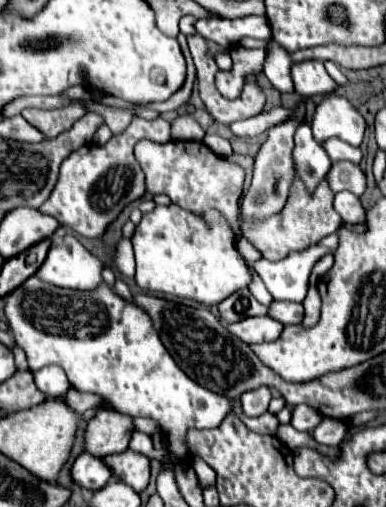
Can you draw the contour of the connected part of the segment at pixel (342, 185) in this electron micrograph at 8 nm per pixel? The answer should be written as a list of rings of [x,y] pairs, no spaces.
[[[350,161],[332,163],[332,167],[328,171],[328,183],[334,193],[350,191],[360,197],[366,191],[366,177],[364,177],[362,169]]]

